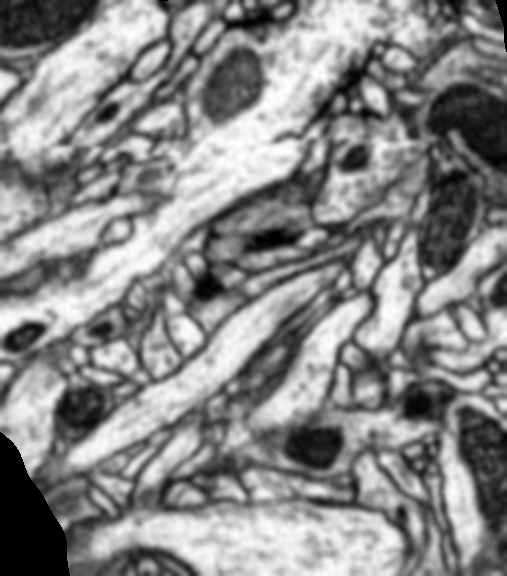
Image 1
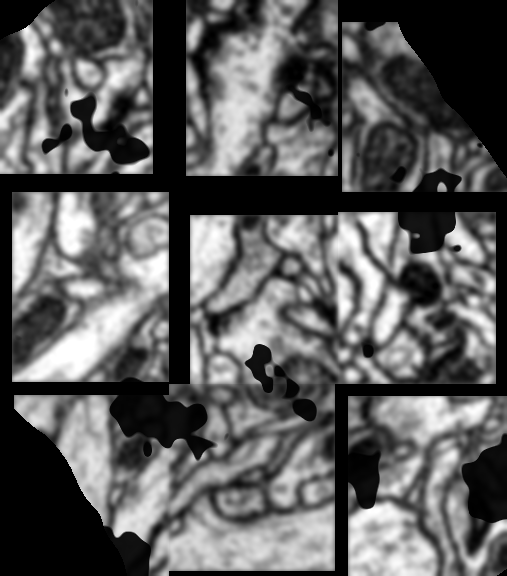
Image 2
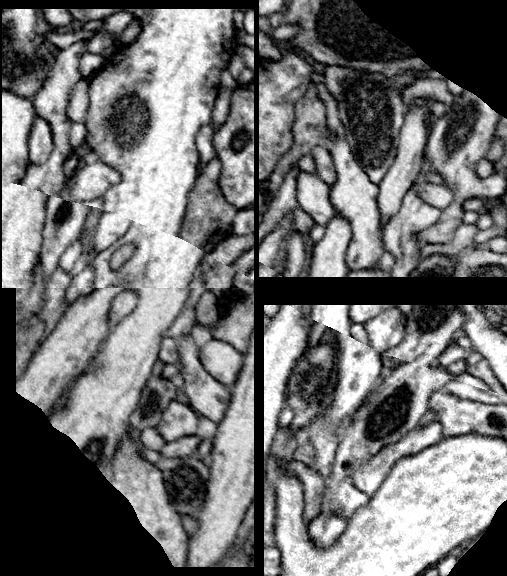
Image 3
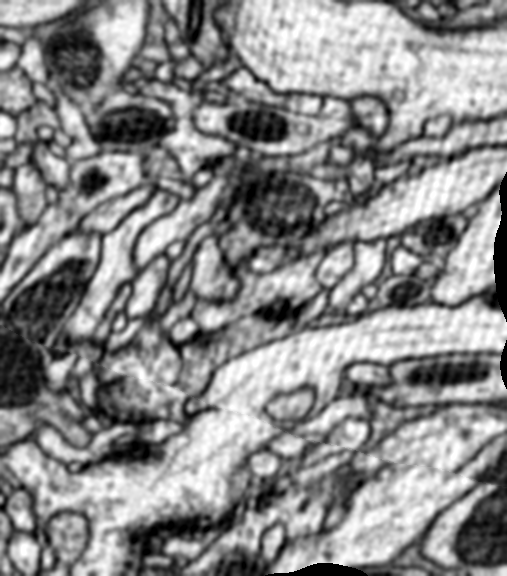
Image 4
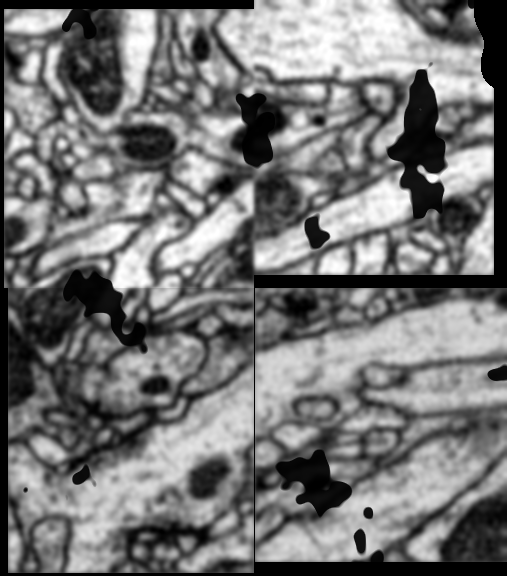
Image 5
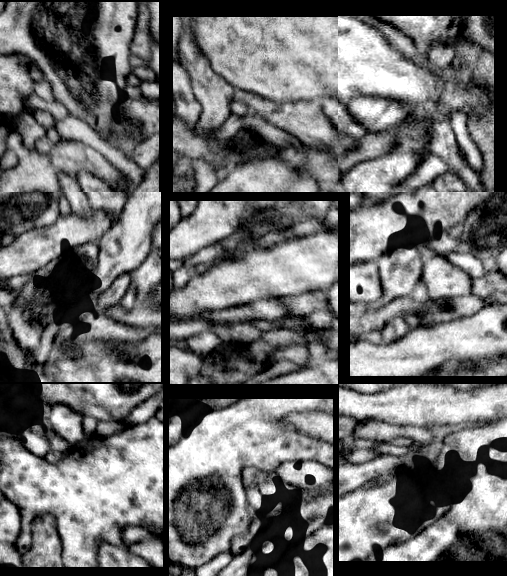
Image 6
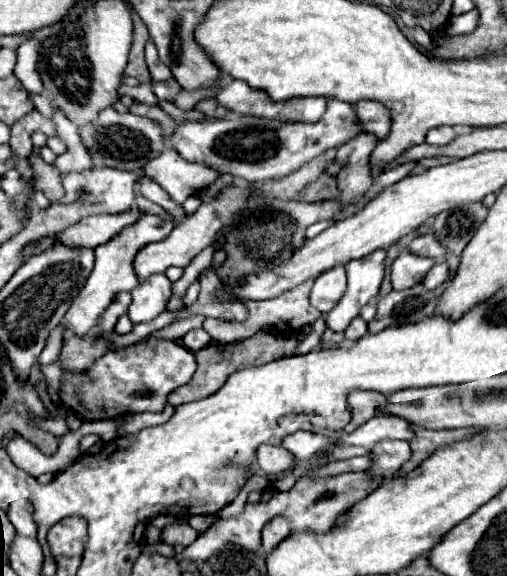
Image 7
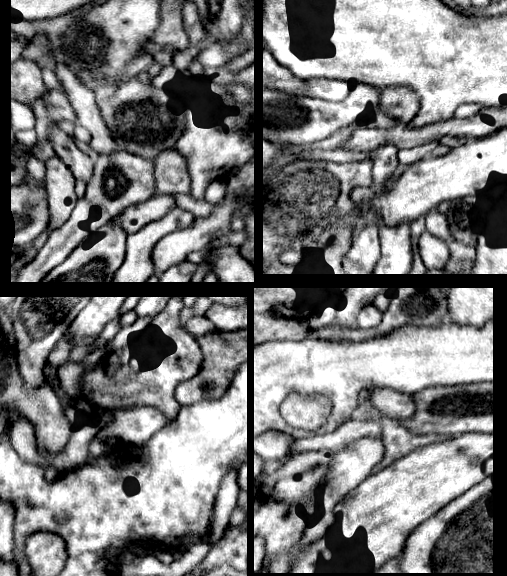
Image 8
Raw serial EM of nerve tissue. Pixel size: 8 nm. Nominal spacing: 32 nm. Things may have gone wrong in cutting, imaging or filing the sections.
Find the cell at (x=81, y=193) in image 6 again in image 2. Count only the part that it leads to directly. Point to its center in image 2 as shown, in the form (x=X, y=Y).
(x=482, y=281)

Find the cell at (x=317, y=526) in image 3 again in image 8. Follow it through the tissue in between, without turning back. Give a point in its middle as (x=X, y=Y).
(x=400, y=102)

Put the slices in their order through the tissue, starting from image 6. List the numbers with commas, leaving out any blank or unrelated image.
6, 1, 3, 5, 7, 4, 8, 2

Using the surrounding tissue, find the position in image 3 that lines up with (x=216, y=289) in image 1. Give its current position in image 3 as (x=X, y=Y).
(x=241, y=299)

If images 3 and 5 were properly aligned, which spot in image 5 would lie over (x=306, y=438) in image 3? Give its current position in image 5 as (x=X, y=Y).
(x=322, y=171)

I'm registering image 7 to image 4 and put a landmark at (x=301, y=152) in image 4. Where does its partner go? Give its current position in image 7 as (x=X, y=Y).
(x=290, y=171)

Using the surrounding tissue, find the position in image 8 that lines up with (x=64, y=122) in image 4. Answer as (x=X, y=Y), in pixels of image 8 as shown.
(x=82, y=115)

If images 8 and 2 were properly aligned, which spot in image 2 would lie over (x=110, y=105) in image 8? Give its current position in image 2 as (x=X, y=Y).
(x=469, y=343)

